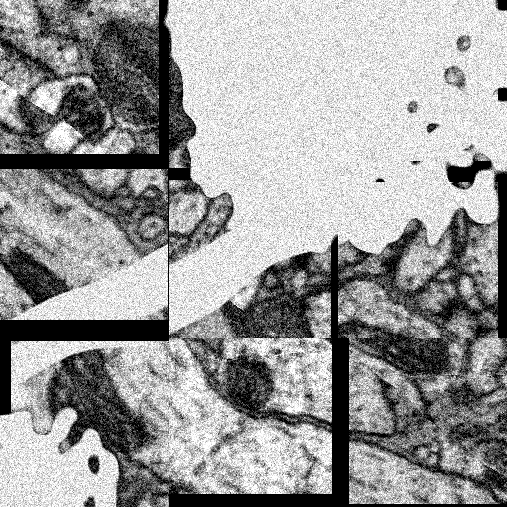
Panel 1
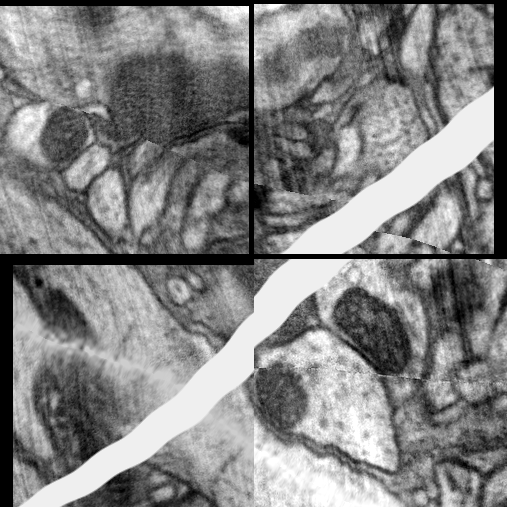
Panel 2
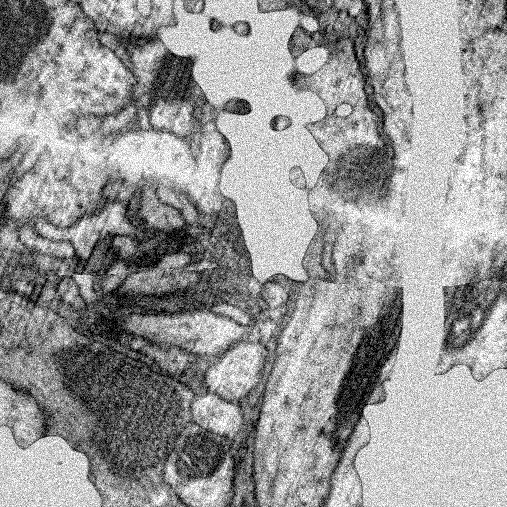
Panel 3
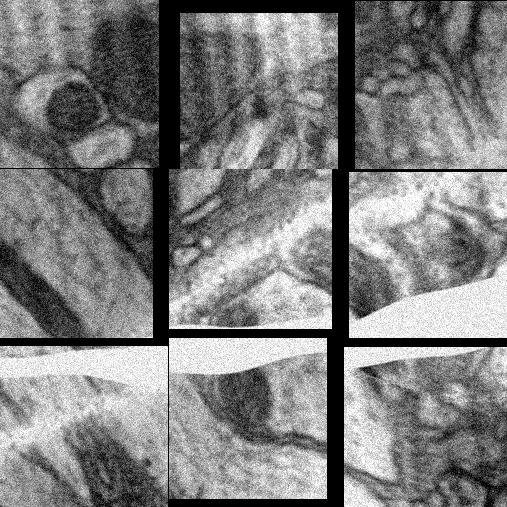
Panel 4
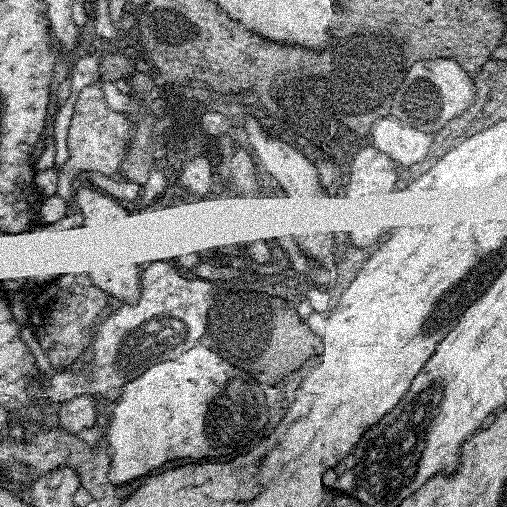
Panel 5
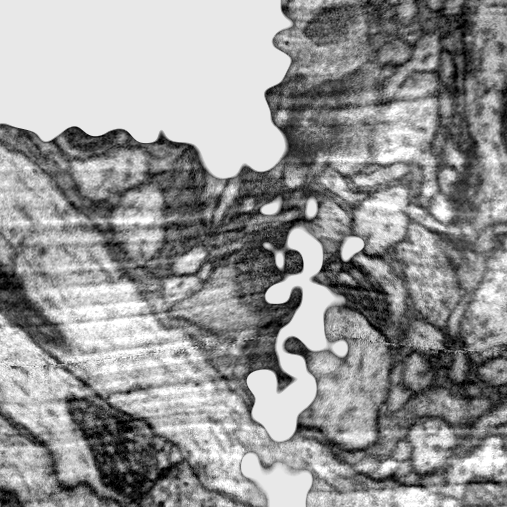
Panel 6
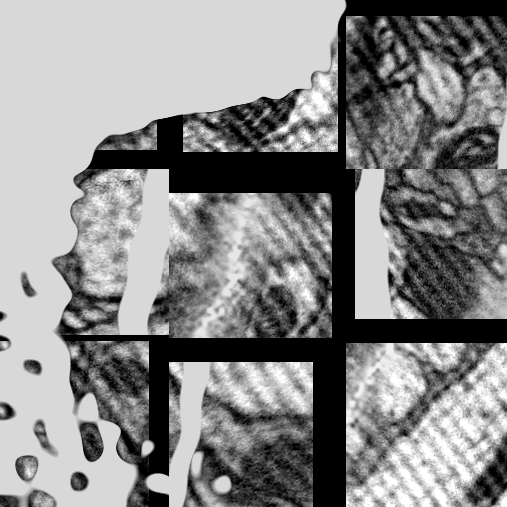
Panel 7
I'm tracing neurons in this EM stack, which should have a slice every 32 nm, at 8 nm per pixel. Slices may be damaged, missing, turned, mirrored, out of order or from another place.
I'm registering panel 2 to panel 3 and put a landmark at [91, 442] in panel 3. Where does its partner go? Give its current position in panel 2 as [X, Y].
[173, 55]

